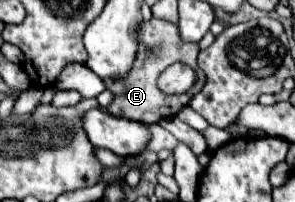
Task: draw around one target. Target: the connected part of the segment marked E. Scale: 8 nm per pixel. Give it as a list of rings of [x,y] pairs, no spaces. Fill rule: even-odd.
[[[152,17],[150,21],[142,21],[142,27],[138,29],[138,51],[136,51],[136,59],[134,59],[132,69],[128,71],[128,75],[124,79],[114,79],[114,77],[104,79],[106,89],[116,95],[112,99],[112,103],[108,105],[108,113],[114,117],[126,117],[126,119],[142,121],[142,123],[158,123],[160,119],[174,117],[182,107],[186,107],[192,101],[192,97],[206,83],[206,75],[196,67],[198,53],[200,53],[198,43],[182,41],[178,25],[174,25],[170,21],[156,19],[156,17]],[[176,61],[190,65],[198,73],[198,83],[192,87],[192,91],[188,91],[188,97],[176,97],[176,95],[168,97],[156,85],[156,79],[160,77],[160,73]]]

